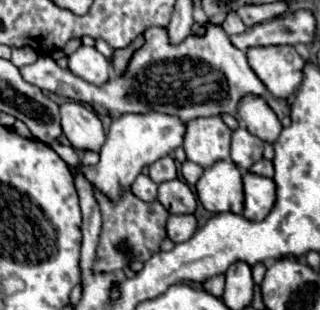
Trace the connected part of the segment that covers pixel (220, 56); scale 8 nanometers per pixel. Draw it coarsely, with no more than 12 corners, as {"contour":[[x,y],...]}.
{"contour":[[218,25],[168,45],[144,33],[126,73],[88,85],[50,55],[24,81],[124,113],[184,121],[234,113],[264,95],[246,55]]}

